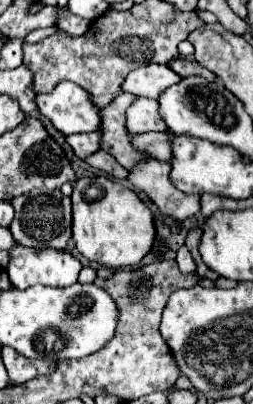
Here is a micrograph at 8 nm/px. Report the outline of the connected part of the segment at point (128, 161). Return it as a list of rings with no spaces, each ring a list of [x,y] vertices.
[[[120,93],[108,107],[102,109],[102,143],[100,147],[114,155],[114,159],[132,171],[140,161],[148,161],[146,151],[138,151],[130,143],[130,133],[126,133],[126,107],[138,99],[136,95]]]

